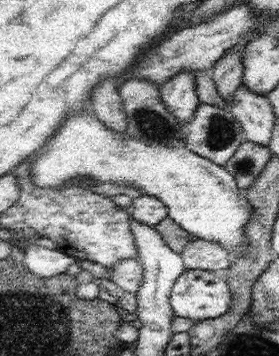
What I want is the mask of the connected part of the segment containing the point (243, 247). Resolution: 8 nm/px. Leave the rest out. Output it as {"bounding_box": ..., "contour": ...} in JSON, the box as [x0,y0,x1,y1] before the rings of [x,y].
{"bounding_box":[31,106,252,256],"contour":[[[86,106],[83,111],[78,113],[72,113],[66,117],[65,123],[63,123],[61,129],[57,131],[55,137],[50,137],[50,140],[35,153],[36,160],[32,163],[31,179],[39,189],[57,189],[59,186],[66,184],[69,180],[80,180],[81,178],[89,180],[89,183],[117,183],[118,185],[126,185],[127,187],[133,187],[138,189],[142,195],[149,197],[157,197],[168,209],[168,216],[175,220],[186,232],[191,235],[195,235],[197,238],[201,238],[207,241],[220,243],[227,252],[232,255],[242,256],[250,250],[249,240],[244,235],[244,227],[252,212],[252,206],[249,204],[249,198],[247,198],[248,190],[241,190],[235,181],[235,177],[231,175],[225,166],[217,165],[210,159],[197,155],[194,151],[191,151],[186,145],[174,147],[171,145],[147,145],[142,141],[139,141],[136,137],[133,137],[130,133],[124,131],[124,133],[116,133],[112,129],[109,129],[93,112],[93,110]]]}

